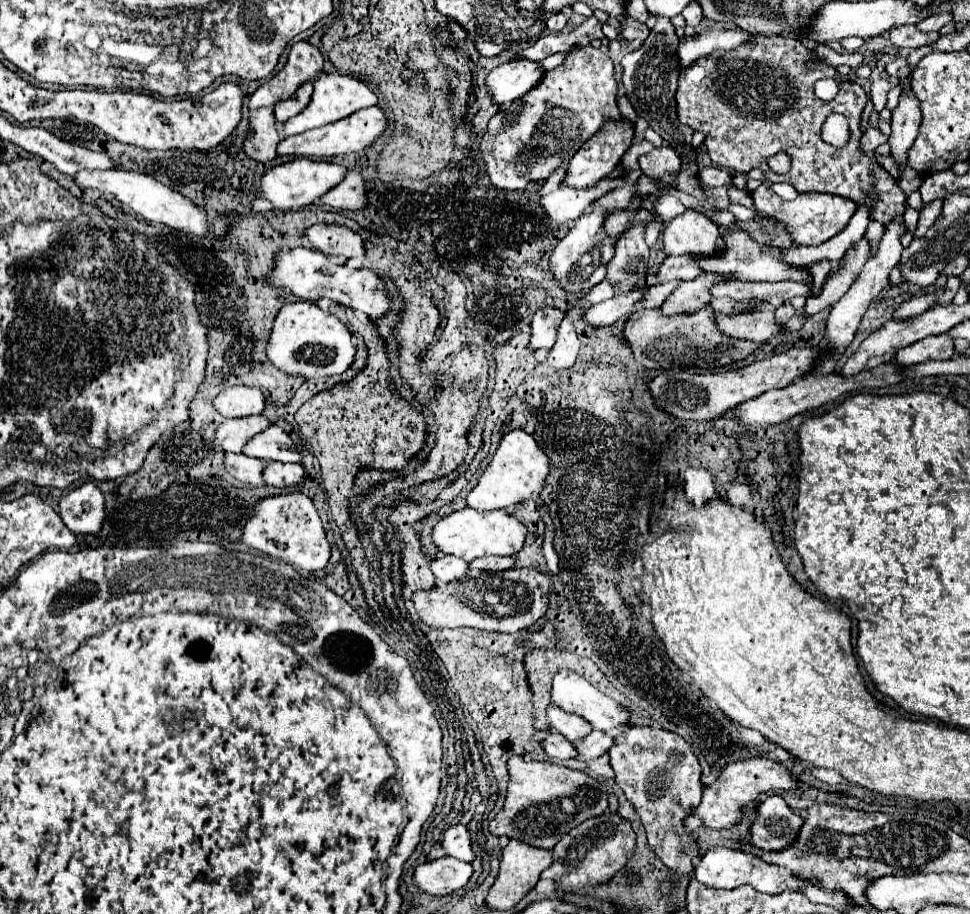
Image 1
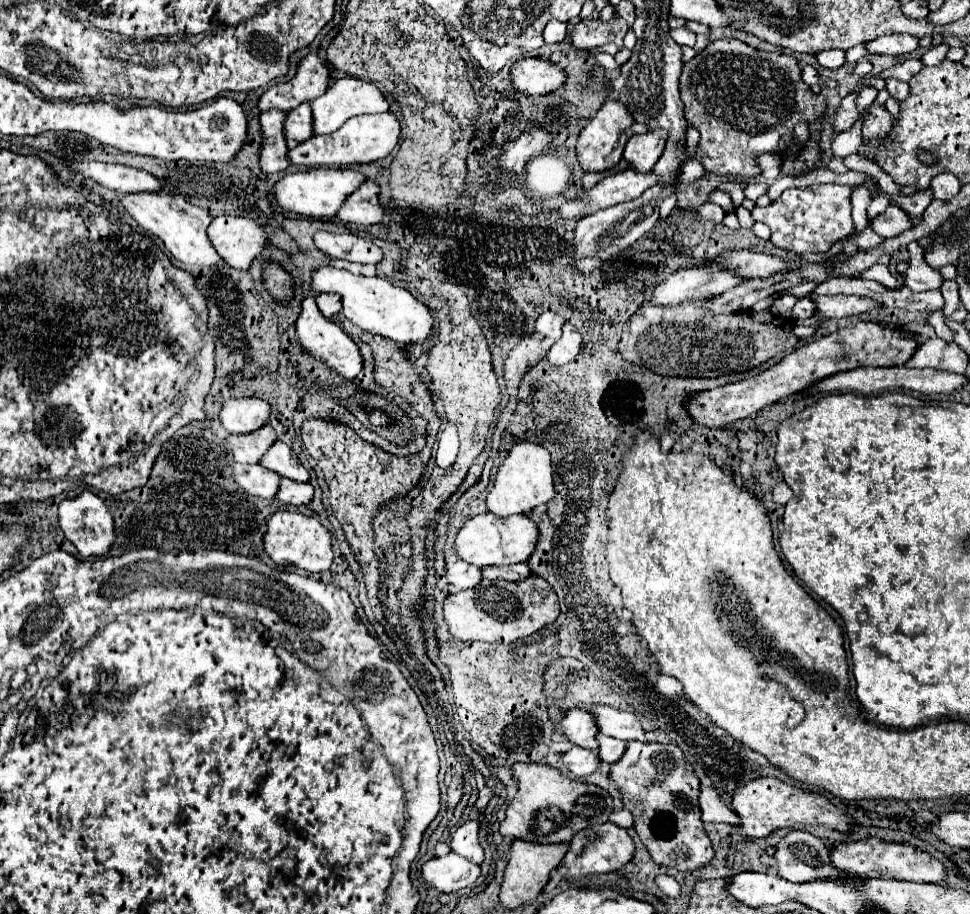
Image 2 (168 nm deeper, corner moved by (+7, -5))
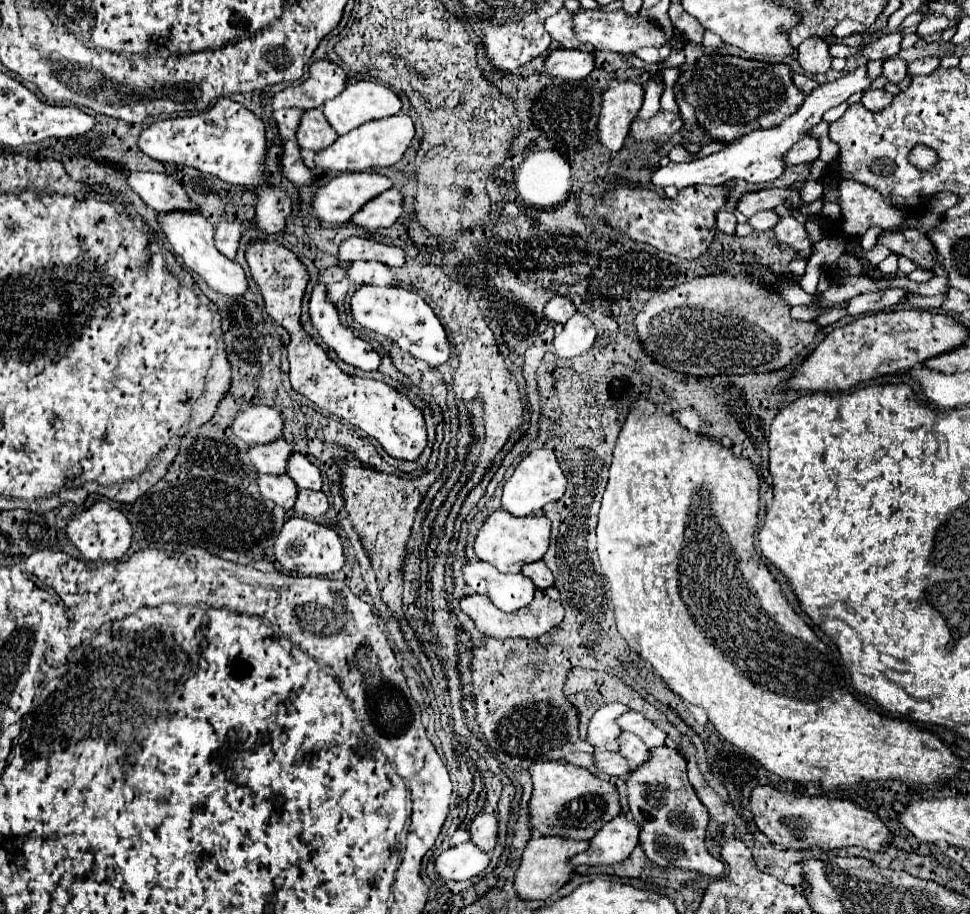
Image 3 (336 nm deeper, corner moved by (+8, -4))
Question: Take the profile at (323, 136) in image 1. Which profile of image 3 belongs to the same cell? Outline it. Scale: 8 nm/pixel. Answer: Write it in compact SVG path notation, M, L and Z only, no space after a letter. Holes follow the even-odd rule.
M396 113L384 119L368 121L350 133L338 137L330 147L322 149L316 153L314 165L322 171L368 171L368 169L380 169L380 167L390 167L400 161L404 151L408 149L410 141L414 137L414 123L408 115Z

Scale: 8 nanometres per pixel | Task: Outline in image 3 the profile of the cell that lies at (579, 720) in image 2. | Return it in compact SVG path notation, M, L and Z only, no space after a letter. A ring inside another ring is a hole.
M610 703L606 707L600 707L588 723L588 743L592 743L596 749L618 751L616 737L620 733L620 727L616 725L616 717L624 711L628 711L628 707L622 703Z

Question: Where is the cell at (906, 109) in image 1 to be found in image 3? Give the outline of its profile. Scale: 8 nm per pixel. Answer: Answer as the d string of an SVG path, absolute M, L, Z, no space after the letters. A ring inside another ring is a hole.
M888 59L882 65L882 75L892 83L898 85L906 77L906 61L902 59Z

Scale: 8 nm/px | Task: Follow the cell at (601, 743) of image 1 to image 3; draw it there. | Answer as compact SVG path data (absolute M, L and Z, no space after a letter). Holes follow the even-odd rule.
M620 733L618 745L620 745L618 753L628 759L630 769L638 767L638 763L646 761L646 755L650 755L650 749L636 735L630 735L630 733Z

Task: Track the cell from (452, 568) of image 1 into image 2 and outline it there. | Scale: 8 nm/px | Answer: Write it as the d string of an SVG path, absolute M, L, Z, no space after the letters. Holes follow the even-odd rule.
M447 562L447 580L449 592L461 592L467 588L475 588L481 582L481 568L475 568L467 562Z

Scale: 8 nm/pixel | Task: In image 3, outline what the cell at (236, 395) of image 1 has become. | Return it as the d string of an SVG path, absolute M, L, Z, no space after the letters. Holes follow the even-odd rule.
M252 405L244 411L238 411L232 423L232 431L238 439L256 445L256 443L270 443L280 437L282 431L282 417L268 405Z

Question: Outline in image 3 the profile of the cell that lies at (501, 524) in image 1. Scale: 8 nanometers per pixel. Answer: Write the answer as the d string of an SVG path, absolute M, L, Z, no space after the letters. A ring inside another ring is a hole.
M504 509L494 511L480 527L474 553L480 561L492 563L500 573L520 573L522 565L540 561L550 545L550 519L548 517L514 517Z

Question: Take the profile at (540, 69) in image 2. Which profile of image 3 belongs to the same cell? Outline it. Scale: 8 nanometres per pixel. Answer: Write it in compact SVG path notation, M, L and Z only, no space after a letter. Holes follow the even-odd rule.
M556 49L544 59L544 73L548 77L562 77L568 81L584 79L594 69L594 55L586 51Z

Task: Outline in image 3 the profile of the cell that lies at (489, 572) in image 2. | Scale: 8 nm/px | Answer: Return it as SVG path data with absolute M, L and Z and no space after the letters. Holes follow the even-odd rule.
M536 561L536 563L530 563L530 565L524 565L522 567L522 575L526 575L536 587L550 587L554 583L554 577L552 577L552 571L546 567L544 561Z

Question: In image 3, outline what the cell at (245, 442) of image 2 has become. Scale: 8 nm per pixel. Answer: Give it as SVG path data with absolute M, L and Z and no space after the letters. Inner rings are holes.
M284 439L248 447L248 457L260 473L274 473L274 475L284 473L284 465L290 453L292 447Z

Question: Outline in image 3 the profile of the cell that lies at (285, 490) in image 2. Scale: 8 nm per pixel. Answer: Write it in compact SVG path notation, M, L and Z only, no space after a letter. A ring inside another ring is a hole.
M300 489L292 507L292 511L302 517L316 517L326 513L326 509L328 509L328 497L322 491L310 491L310 489Z

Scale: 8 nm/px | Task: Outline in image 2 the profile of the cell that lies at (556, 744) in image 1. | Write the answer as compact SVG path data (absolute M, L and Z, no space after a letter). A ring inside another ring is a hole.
M573 746L569 752L565 752L563 762L571 770L571 774L577 778L585 778L585 776L597 772L601 766L601 760L595 752L579 748L579 746Z

